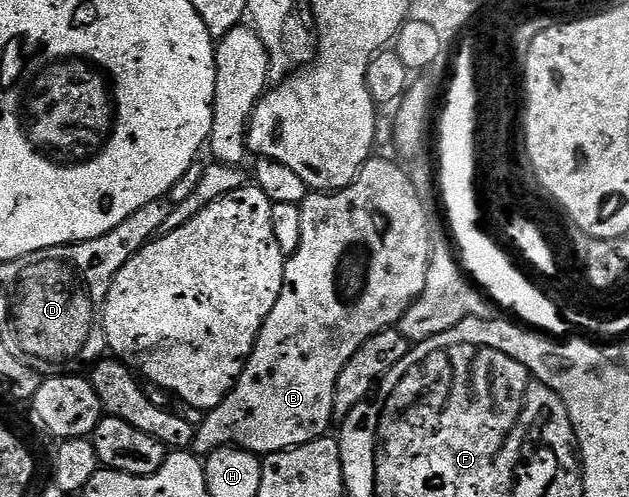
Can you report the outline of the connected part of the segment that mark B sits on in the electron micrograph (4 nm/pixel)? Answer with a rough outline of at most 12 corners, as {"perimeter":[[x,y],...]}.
{"perimeter":[[368,158],[301,244],[193,450],[324,437],[341,368],[421,296],[428,207]]}

